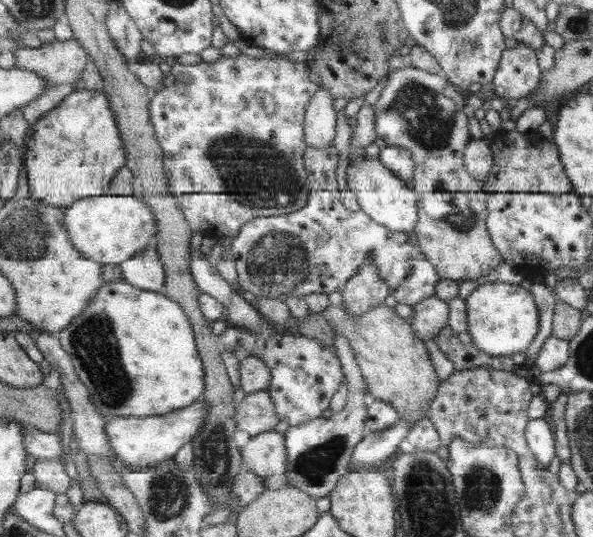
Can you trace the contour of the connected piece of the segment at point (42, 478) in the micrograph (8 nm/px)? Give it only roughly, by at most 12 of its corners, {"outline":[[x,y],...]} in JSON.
{"outline":[[59,458],[31,461],[36,487],[67,494],[73,483]]}

